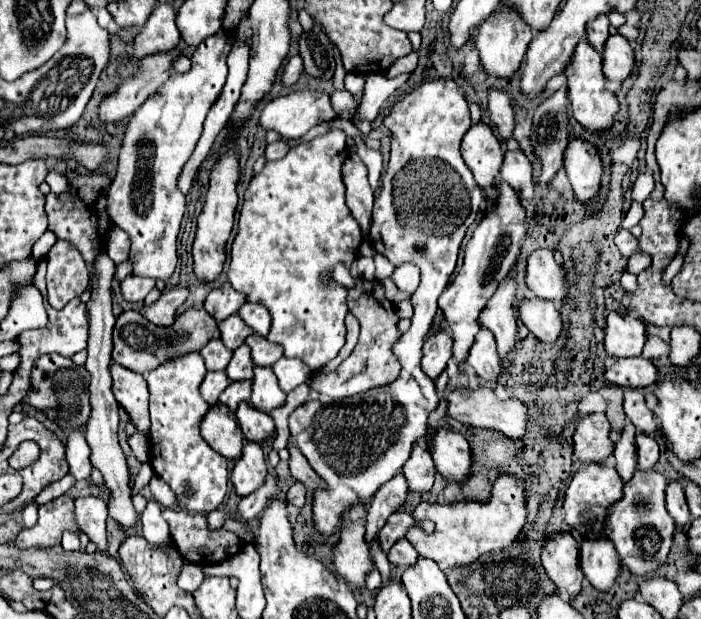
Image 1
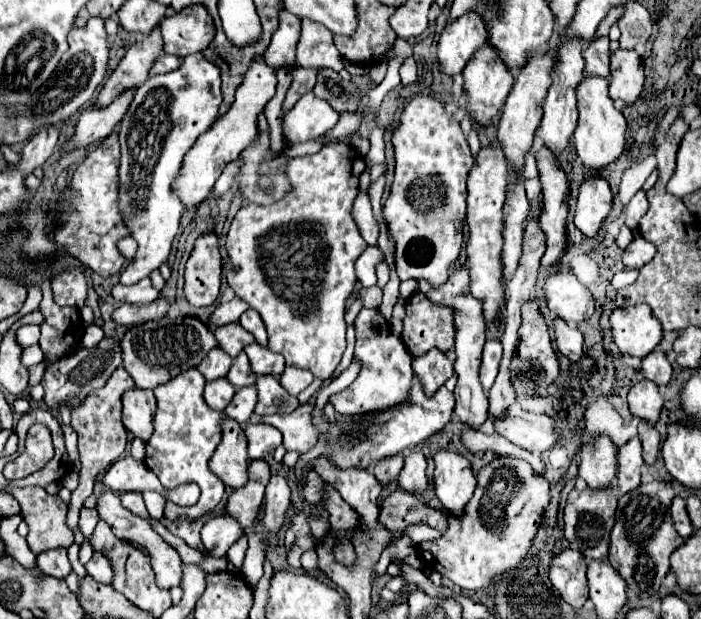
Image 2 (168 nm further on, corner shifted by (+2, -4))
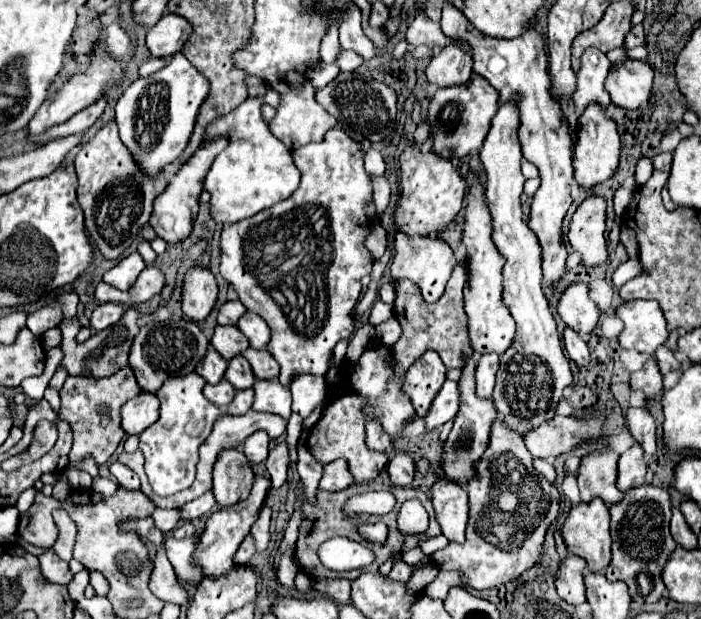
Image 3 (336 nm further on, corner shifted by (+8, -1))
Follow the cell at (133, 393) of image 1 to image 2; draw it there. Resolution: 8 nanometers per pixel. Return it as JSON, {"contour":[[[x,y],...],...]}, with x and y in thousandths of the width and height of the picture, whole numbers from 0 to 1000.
{"contour":[[[185,627],[174,640],[174,653],[177,653],[174,682],[180,695],[208,714],[217,704],[217,672],[223,662],[220,633]]]}

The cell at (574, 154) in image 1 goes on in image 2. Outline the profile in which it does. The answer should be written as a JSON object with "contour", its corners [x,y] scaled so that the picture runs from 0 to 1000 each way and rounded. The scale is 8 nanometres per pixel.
{"contour":[[[839,284],[827,300],[819,362],[836,381],[850,381],[856,362],[873,336],[873,310],[862,288]]]}

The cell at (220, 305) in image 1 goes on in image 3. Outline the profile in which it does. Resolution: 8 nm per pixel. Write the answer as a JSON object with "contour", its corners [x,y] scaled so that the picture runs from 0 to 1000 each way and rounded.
{"contour":[[[322,486],[311,502],[311,525],[340,525],[340,515],[351,506],[342,486]]]}

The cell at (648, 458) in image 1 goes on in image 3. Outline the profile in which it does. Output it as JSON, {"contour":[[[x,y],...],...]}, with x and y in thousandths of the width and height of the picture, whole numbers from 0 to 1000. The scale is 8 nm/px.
{"contour":[[[896,658],[893,690],[899,693],[902,706],[916,719],[919,732],[924,732],[924,735],[936,732],[936,680],[919,658],[913,658],[913,661]]]}

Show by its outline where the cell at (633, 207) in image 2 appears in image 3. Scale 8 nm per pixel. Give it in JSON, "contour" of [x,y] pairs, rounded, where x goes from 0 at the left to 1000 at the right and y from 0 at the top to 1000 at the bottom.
{"contour":[[[884,302],[879,312],[876,312],[876,341],[879,347],[887,347],[893,331],[902,325],[902,302]]]}

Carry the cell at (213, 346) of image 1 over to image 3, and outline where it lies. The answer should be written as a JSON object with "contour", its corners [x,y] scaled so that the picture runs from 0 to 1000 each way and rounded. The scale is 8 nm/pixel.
{"contour":[[[297,561],[297,570],[294,570],[291,580],[282,586],[280,603],[288,606],[297,619],[308,622],[308,619],[317,616],[322,593],[325,593],[325,583],[322,583],[317,574],[311,574],[302,561]]]}

